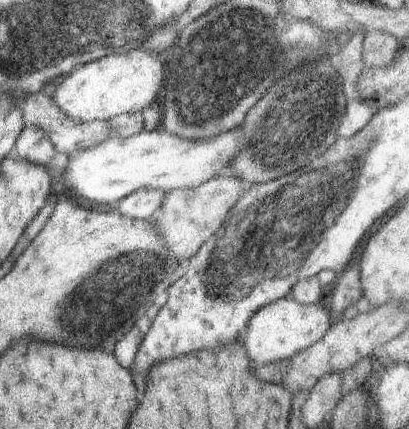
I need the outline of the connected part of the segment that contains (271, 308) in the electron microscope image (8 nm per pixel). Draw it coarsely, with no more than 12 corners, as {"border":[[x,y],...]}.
{"border":[[291,295],[251,316],[255,366],[290,360],[329,332],[332,314]]}

